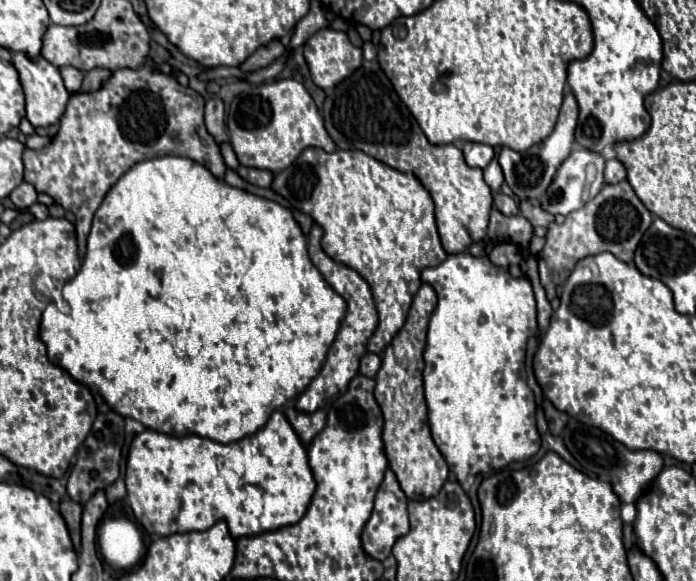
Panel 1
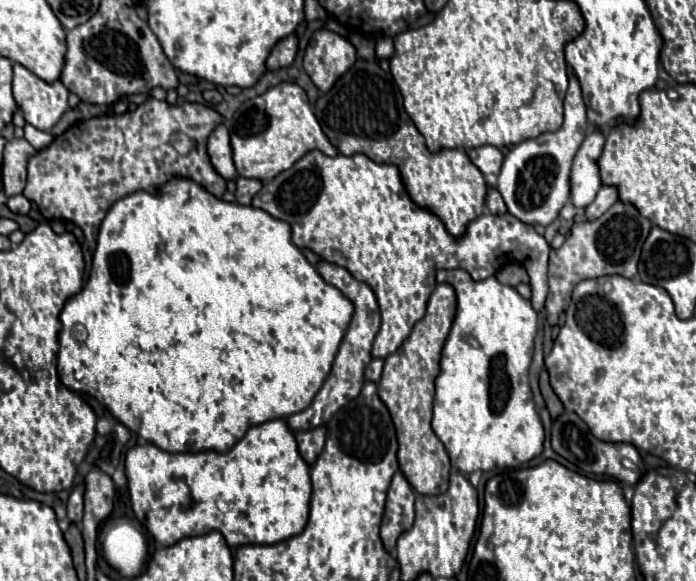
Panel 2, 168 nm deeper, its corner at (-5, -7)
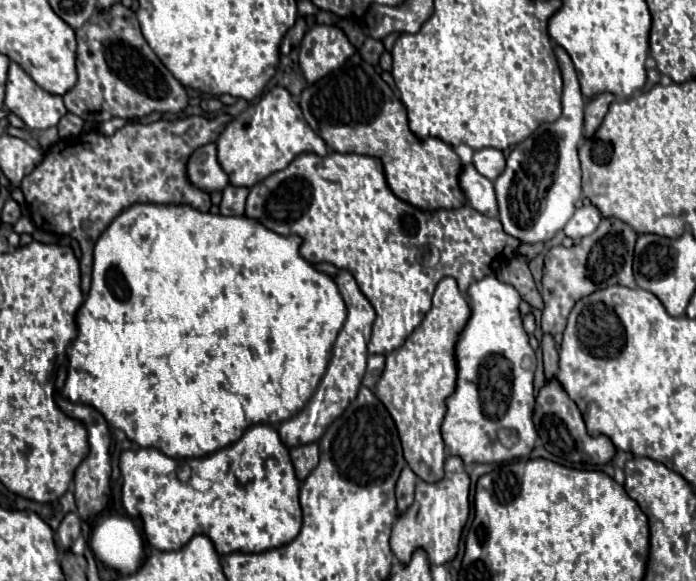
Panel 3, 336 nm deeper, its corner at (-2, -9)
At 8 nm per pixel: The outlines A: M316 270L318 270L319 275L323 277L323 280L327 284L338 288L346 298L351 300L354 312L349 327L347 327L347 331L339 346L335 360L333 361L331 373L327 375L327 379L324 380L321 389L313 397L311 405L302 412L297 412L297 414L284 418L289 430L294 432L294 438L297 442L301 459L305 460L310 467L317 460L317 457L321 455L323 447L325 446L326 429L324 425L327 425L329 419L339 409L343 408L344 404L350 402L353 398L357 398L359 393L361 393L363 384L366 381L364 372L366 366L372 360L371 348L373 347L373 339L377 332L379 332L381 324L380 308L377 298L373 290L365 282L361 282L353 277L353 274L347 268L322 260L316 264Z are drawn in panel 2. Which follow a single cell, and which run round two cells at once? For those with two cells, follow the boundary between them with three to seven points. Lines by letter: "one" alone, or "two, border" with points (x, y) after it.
A: two, border (323, 426), (319, 425), (308, 430), (298, 430), (294, 433)

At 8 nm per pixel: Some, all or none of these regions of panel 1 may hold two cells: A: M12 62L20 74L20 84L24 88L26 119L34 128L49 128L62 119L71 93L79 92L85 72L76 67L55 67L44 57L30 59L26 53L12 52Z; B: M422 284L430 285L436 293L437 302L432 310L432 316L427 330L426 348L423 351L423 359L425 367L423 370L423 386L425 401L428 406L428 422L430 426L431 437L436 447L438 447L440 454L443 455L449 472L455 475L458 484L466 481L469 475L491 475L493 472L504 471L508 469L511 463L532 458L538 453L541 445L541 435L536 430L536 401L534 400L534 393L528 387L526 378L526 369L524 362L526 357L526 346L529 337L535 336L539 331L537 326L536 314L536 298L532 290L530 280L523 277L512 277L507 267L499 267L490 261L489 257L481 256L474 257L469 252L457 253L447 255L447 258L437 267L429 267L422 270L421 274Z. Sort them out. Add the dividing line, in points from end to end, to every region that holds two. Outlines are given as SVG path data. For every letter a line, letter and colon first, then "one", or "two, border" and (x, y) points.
A: two, border (60, 68), (59, 72), (63, 84), (70, 94)
B: one

